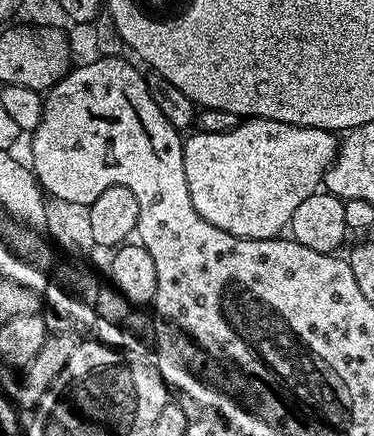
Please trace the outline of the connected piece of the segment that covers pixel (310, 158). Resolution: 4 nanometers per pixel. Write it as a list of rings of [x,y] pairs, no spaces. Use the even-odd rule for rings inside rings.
[[[245,118],[237,127],[224,133],[206,133],[205,131],[197,130],[195,134],[189,134],[184,139],[184,168],[186,169],[186,185],[190,189],[190,201],[194,201],[194,209],[202,217],[206,217],[206,221],[210,221],[210,225],[218,225],[218,229],[226,229],[226,233],[230,233],[234,237],[242,237],[243,239],[277,238],[283,232],[280,230],[283,227],[285,230],[291,224],[294,217],[294,209],[298,209],[298,205],[302,205],[302,201],[306,201],[306,197],[317,194],[321,190],[324,174],[330,169],[338,146],[337,136],[326,129],[310,129],[309,127],[299,127],[298,125],[286,125],[282,121],[270,121],[269,119]]]

